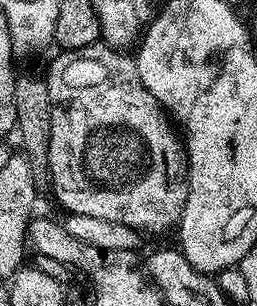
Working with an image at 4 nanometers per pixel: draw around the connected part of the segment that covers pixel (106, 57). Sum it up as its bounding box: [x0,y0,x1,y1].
[47,45,189,235]

